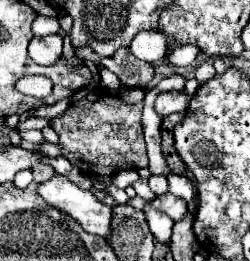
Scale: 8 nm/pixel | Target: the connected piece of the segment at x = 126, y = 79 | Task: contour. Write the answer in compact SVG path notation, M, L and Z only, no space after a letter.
M88 46L78 48L75 52L82 60L93 61L95 64L108 68L110 72L114 72L114 74L120 78L122 86L126 86L126 88L142 88L142 86L146 86L146 84L152 80L152 76L154 76L152 64L148 64L148 62L144 62L144 60L138 60L136 56L132 56L132 54L128 52L128 48L120 48L120 50L118 50L114 56L110 56L110 58L99 58Z

